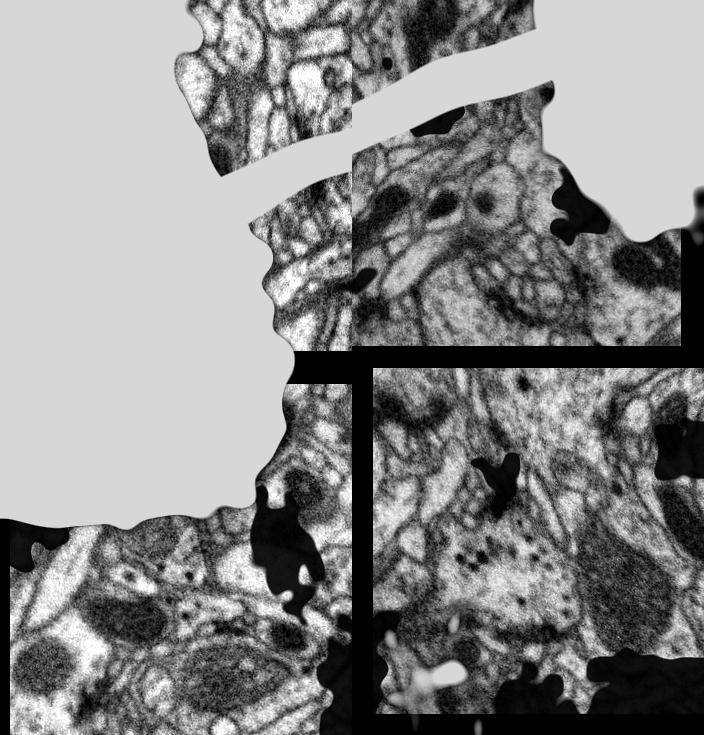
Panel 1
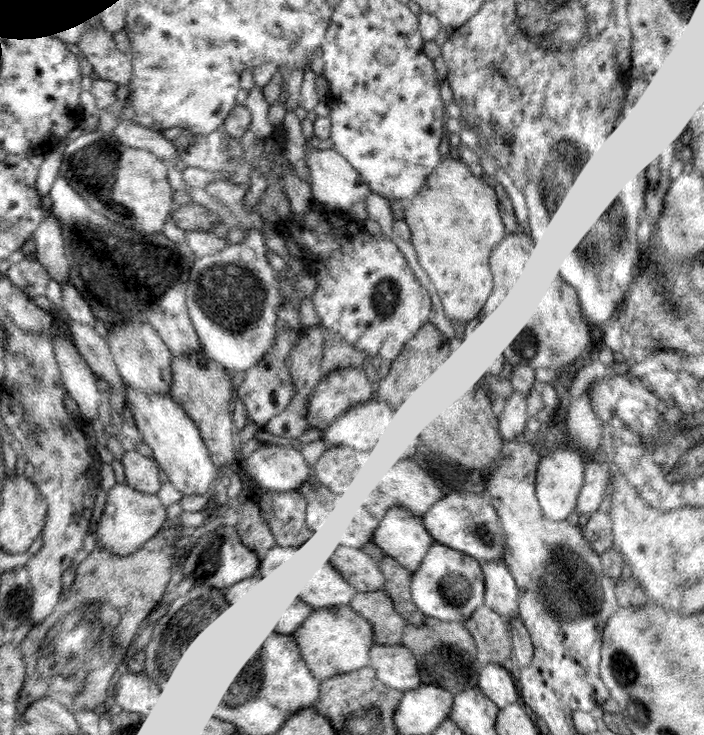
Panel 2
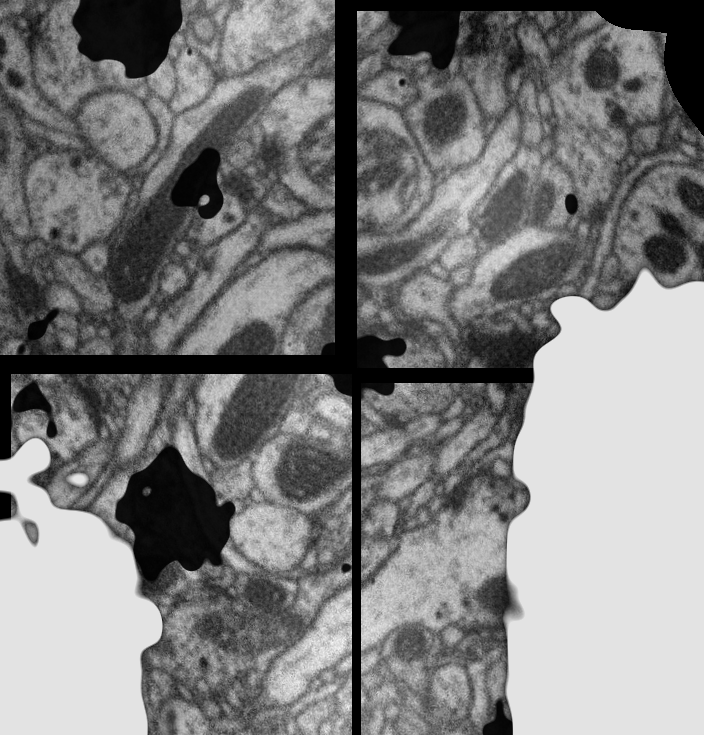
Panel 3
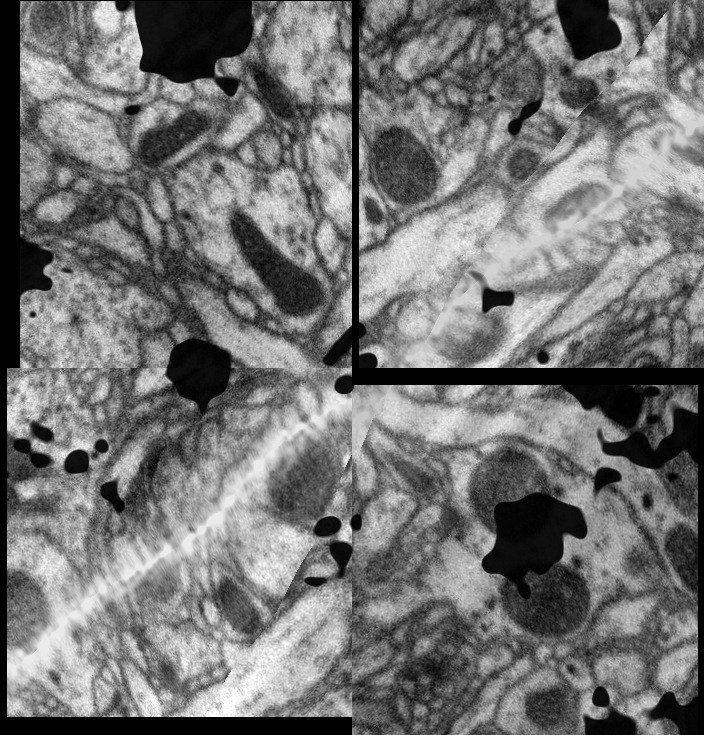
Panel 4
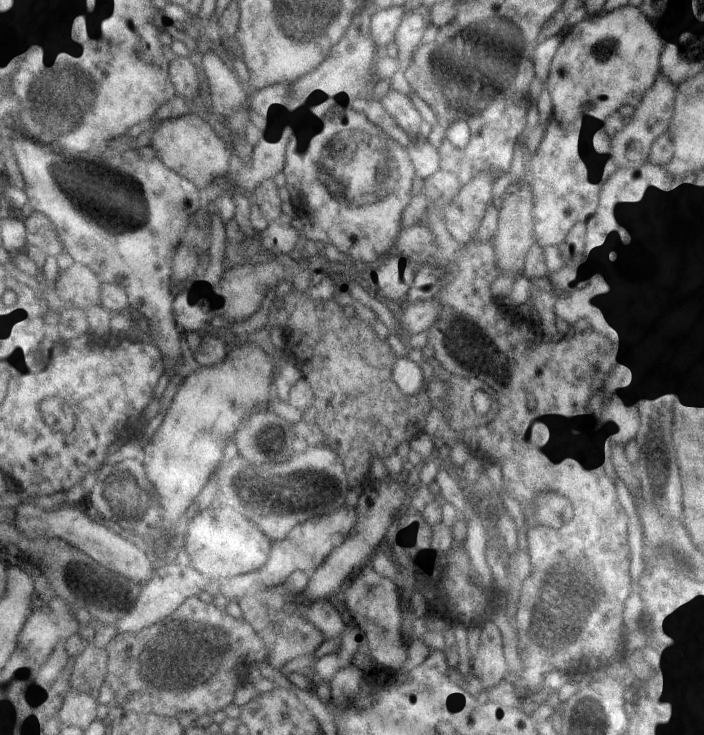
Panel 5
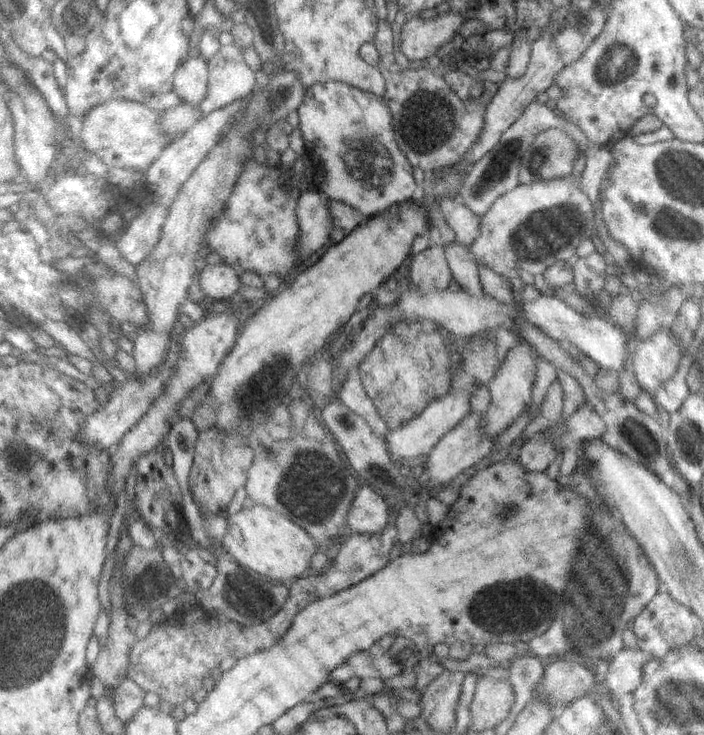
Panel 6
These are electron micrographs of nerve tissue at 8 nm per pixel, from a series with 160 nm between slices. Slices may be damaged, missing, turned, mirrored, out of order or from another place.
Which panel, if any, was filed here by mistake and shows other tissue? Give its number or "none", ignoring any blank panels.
2

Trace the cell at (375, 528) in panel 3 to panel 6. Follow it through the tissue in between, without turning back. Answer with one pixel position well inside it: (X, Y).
(367, 517)

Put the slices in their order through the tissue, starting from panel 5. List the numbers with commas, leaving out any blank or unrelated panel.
5, 1, 3, 6, 4

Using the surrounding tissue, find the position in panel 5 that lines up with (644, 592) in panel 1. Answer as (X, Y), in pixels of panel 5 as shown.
(593, 582)

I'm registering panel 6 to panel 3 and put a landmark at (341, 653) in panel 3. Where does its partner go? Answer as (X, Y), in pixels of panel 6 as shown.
(330, 665)

